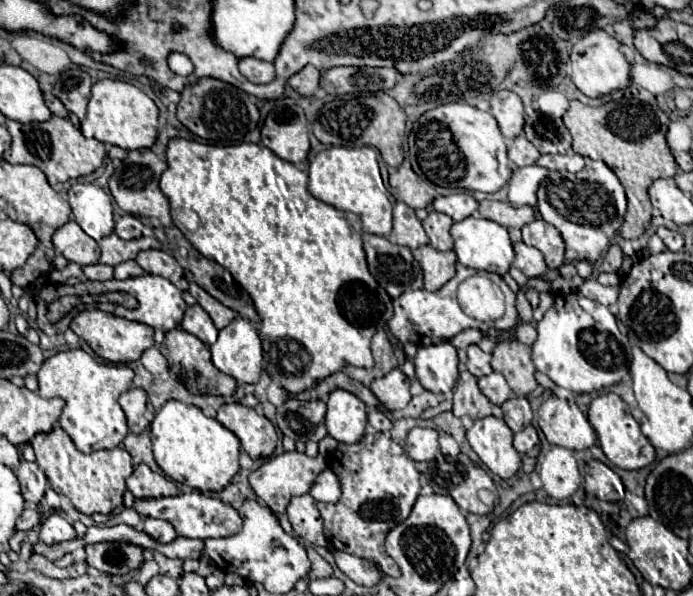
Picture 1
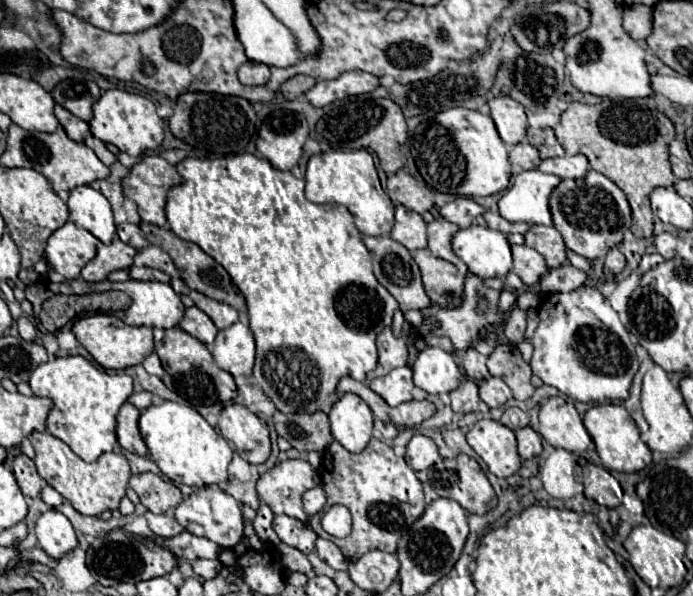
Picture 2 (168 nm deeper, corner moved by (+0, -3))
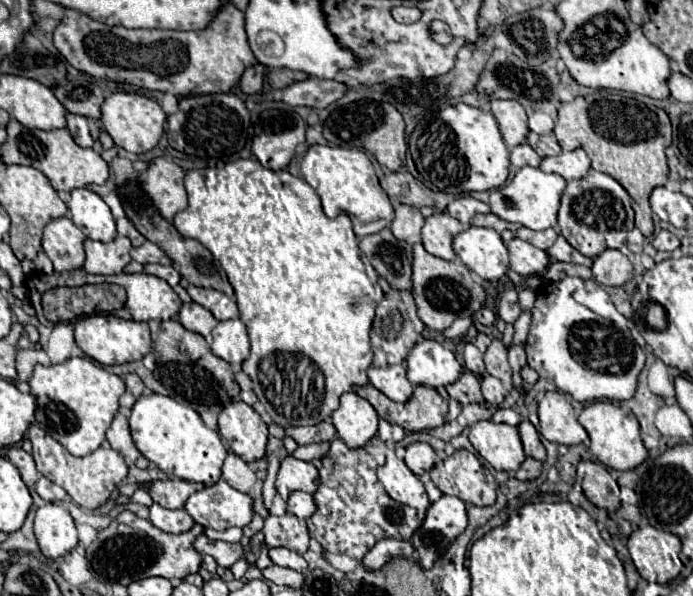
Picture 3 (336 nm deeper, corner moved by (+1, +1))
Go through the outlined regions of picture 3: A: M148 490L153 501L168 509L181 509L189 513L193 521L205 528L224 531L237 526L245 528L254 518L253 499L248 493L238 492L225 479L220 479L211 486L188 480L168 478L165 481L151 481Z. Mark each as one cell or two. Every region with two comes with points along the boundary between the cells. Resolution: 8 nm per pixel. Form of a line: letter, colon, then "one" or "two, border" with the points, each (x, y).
A: two, border (205, 486), (199, 491), (195, 491), (186, 500), (184, 507)

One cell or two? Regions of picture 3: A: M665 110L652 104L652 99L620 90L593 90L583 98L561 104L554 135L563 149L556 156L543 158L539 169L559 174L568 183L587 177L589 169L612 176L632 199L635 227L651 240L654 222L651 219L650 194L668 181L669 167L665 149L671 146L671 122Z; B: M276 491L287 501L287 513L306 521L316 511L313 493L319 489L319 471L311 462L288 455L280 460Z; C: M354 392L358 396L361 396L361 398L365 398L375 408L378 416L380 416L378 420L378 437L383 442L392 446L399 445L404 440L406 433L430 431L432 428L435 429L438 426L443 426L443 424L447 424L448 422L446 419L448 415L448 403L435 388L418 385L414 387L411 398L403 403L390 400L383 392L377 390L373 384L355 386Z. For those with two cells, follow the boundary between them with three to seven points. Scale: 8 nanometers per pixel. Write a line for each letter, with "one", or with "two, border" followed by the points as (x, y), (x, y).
A: two, border (563, 151), (580, 147), (588, 156), (590, 168)
B: two, border (311, 495), (301, 490), (295, 490), (286, 500)
C: two, border (380, 419), (384, 418), (392, 423), (396, 423), (406, 432)

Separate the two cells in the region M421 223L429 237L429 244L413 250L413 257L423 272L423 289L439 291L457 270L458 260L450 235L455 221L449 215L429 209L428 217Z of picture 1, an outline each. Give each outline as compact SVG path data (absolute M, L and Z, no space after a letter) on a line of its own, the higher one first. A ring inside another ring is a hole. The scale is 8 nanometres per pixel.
M429 209L428 217L421 223L429 237L430 246L438 251L453 251L454 241L450 230L455 221L449 215Z
M428 244L413 250L413 257L422 269L426 291L439 291L456 274L458 260L454 250L438 251Z

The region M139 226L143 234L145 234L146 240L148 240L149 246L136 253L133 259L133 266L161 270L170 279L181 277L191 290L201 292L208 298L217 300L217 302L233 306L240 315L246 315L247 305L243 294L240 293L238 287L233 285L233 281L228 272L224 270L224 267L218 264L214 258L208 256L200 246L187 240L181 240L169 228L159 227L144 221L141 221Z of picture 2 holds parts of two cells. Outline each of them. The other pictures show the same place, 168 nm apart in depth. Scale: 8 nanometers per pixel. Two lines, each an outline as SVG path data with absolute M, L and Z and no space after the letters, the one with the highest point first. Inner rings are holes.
M141 221L139 226L140 229L142 229L143 234L145 234L149 245L158 246L161 250L164 250L164 252L167 252L167 254L170 255L176 269L179 270L180 277L191 290L201 292L208 296L208 298L217 300L217 302L233 306L240 315L246 315L247 305L243 294L240 293L238 287L233 285L233 281L228 275L228 272L224 270L224 267L222 267L221 264L218 264L214 258L208 256L200 246L188 242L187 240L181 240L181 238L176 236L174 232L171 232L171 229L169 228L159 227L144 221Z
M149 245L147 248L140 250L133 259L133 266L154 268L161 270L171 278L180 277L179 270L170 258L170 255L158 246Z

